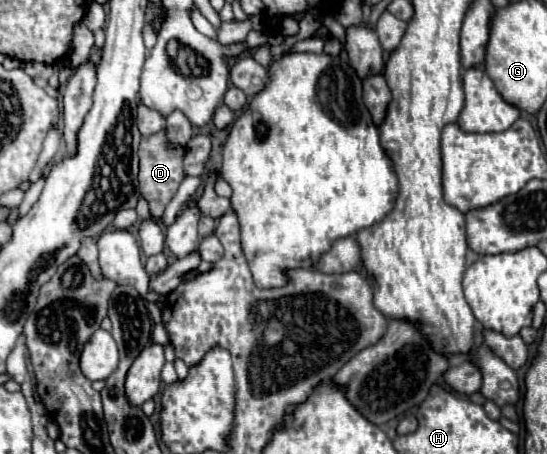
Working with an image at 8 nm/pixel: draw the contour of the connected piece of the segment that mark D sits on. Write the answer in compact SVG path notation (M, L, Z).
M165 131L153 133L149 137L141 137L141 143L139 143L139 193L149 203L149 211L155 221L161 221L167 203L173 199L181 181L185 179L183 157L185 157L185 149L171 147L171 141L167 139Z

